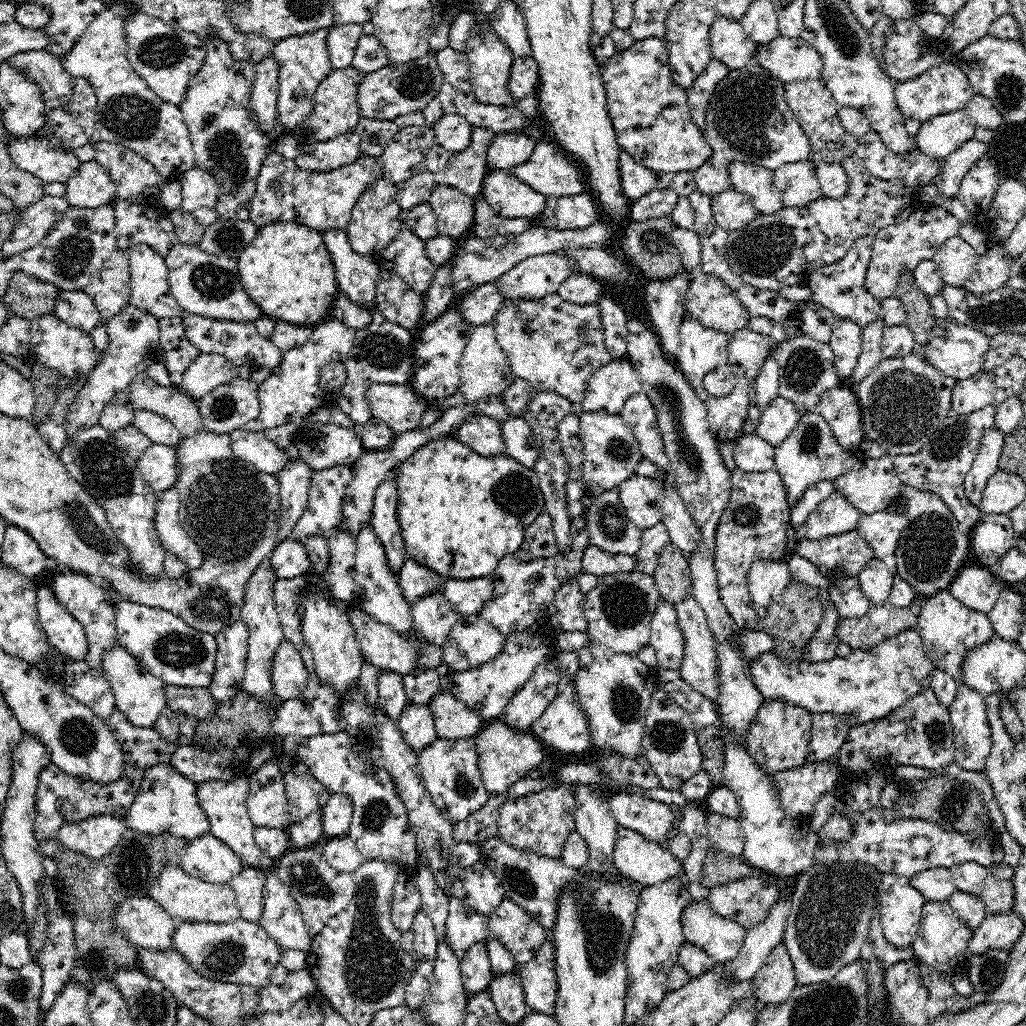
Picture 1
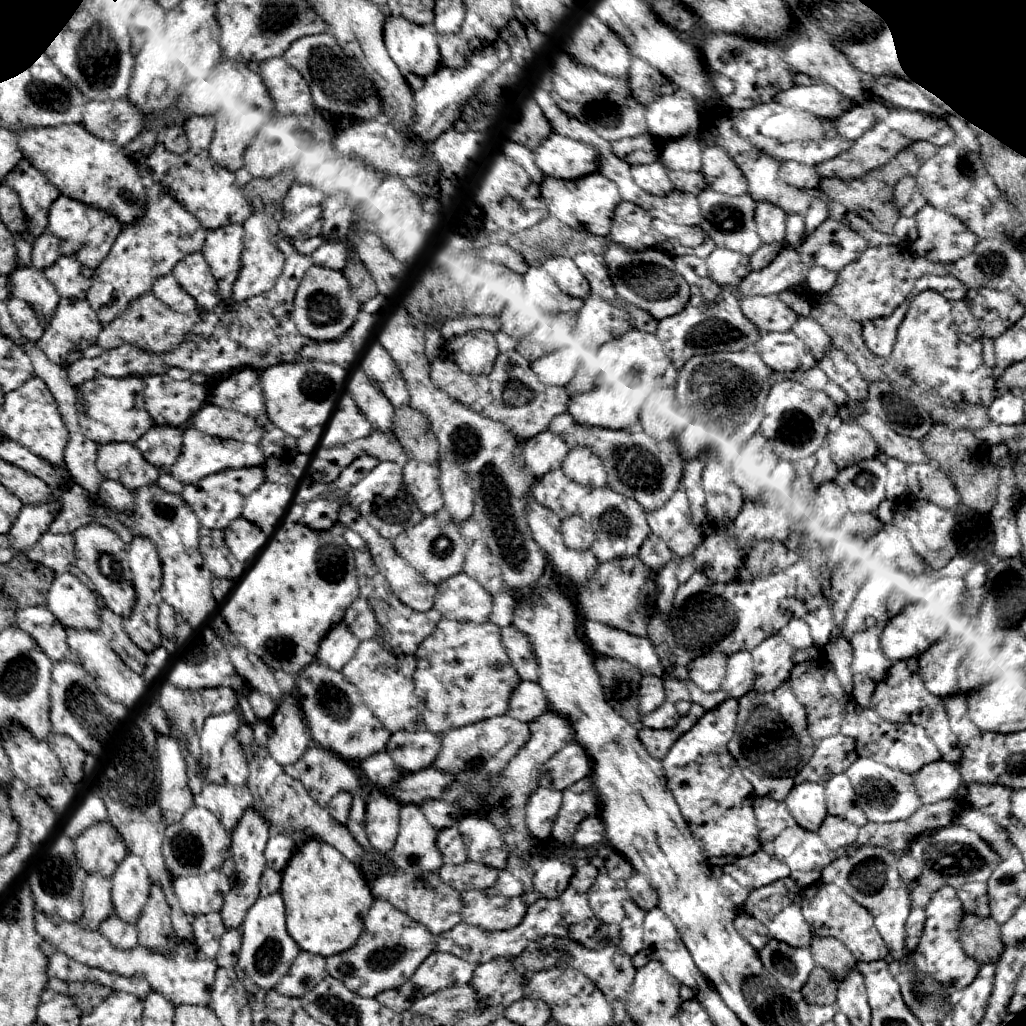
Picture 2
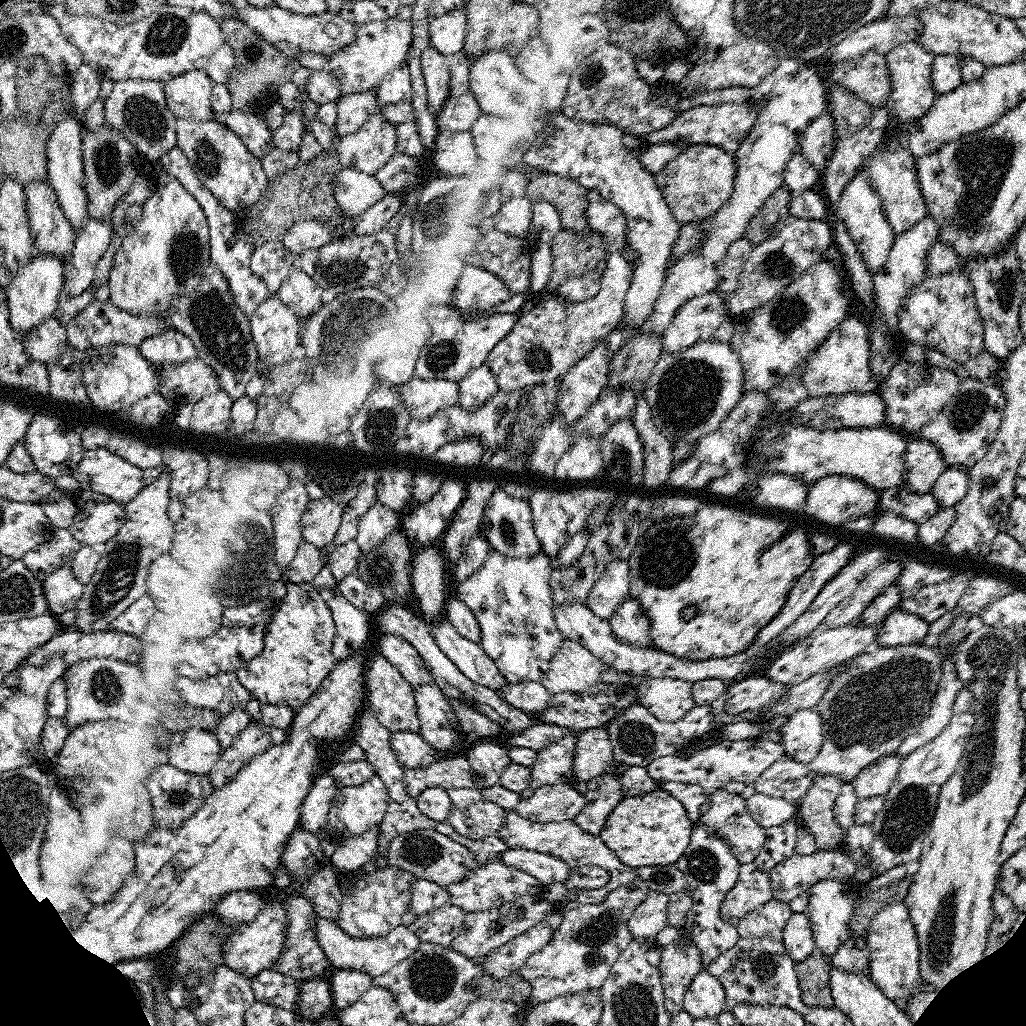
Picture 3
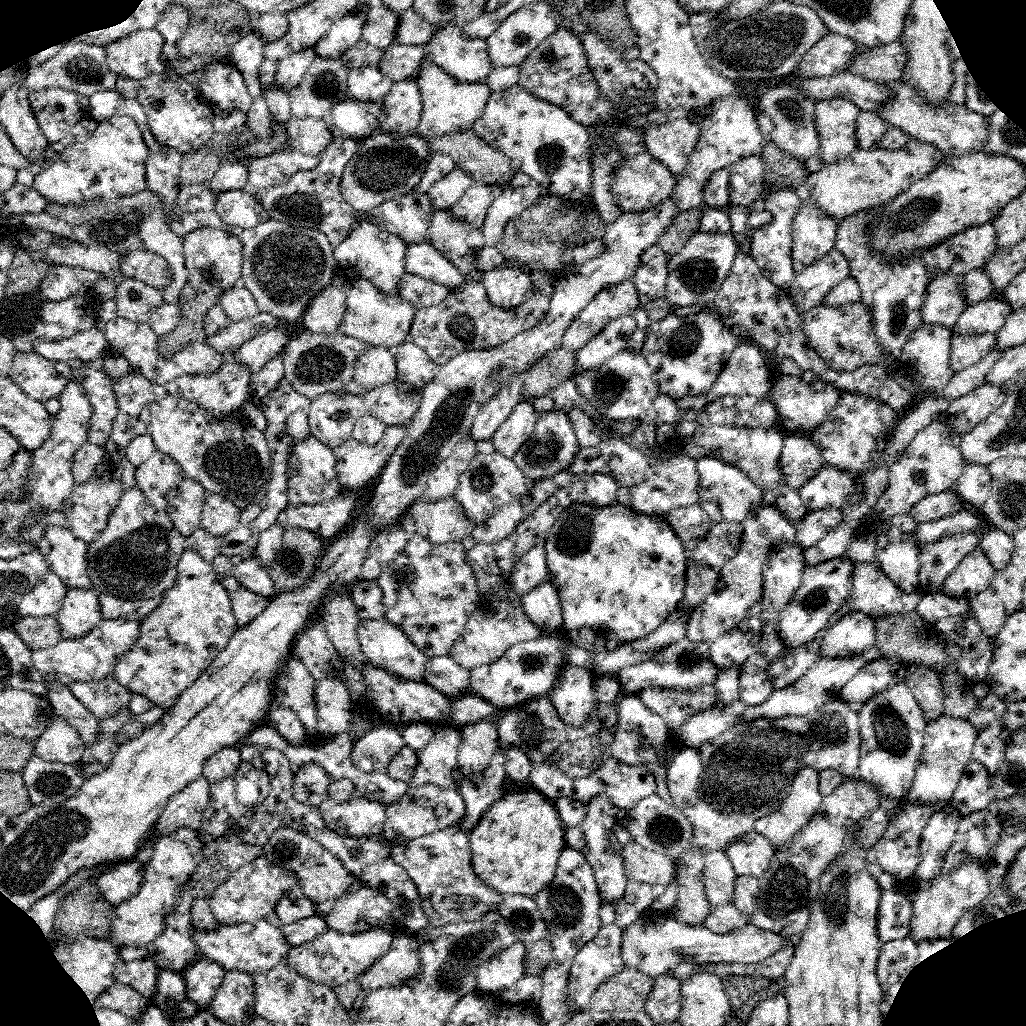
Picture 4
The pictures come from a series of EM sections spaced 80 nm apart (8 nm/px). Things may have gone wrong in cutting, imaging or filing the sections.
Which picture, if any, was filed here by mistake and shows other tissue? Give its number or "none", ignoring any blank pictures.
none

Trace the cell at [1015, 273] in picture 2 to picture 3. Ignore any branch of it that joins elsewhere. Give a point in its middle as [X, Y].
[141, 112]

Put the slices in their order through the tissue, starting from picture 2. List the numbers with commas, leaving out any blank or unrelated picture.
2, 4, 1, 3

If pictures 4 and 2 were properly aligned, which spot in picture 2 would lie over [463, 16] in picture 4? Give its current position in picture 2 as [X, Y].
[578, 117]

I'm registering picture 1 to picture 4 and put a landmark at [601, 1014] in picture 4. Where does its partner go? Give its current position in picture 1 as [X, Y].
[109, 253]

